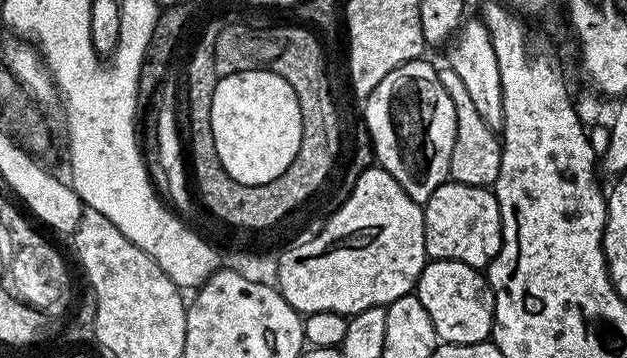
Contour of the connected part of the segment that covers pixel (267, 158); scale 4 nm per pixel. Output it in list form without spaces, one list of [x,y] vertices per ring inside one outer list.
[[[241,69],[238,73],[219,77],[216,83],[216,95],[212,95],[210,130],[216,155],[224,171],[228,171],[232,179],[248,185],[272,183],[272,179],[288,171],[288,163],[292,163],[292,159],[296,159],[296,151],[300,151],[302,120],[296,91],[292,91],[292,87],[283,77],[267,69]]]

